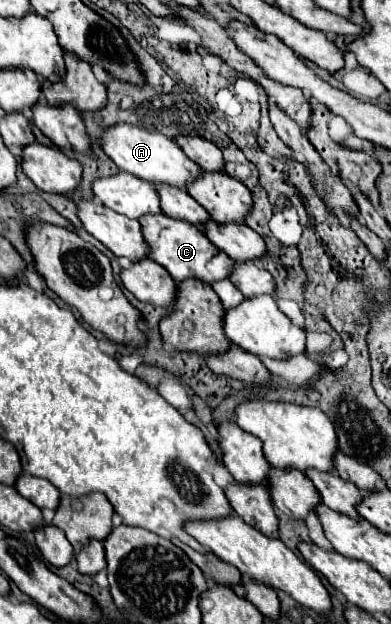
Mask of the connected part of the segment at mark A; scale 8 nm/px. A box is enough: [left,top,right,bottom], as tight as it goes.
[99,123,201,187]

